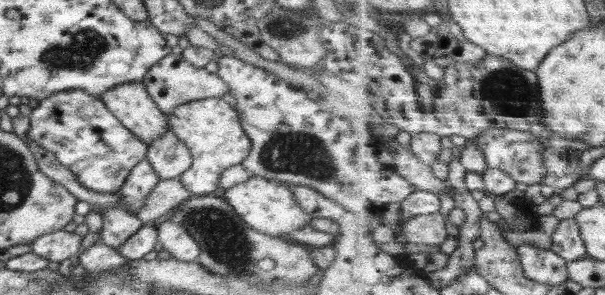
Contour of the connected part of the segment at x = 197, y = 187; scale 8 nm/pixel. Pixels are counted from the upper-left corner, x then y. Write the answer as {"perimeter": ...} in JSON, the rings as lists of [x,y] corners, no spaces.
{"perimeter":[[[222,97],[205,98],[179,104],[166,118],[169,128],[186,144],[192,155],[191,167],[181,174],[180,184],[191,195],[220,193],[221,174],[231,166],[242,165],[251,151],[252,144],[243,131],[238,112]]]}

